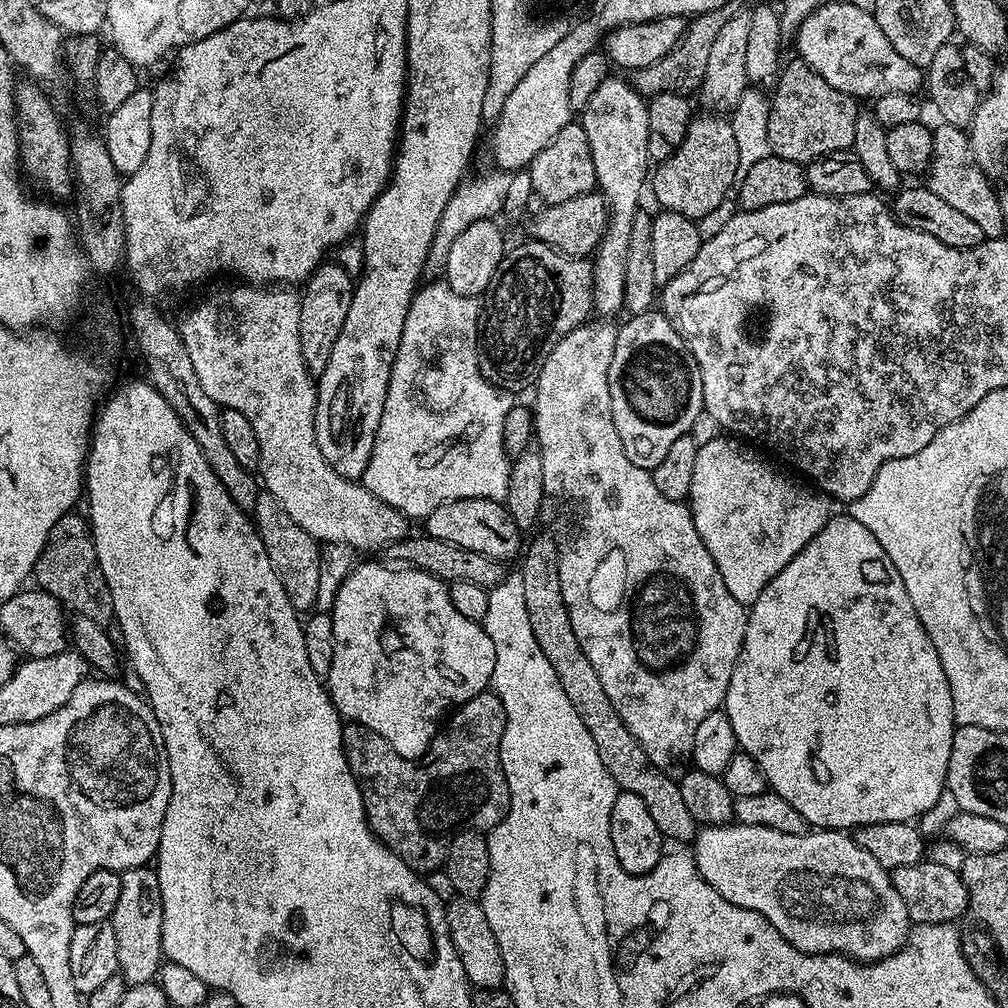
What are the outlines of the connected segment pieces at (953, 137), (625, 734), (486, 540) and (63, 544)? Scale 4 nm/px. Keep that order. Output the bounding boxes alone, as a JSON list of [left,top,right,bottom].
[[926,123,1006,238],[518,534,698,841],[426,498,522,561],[34,514,113,626]]

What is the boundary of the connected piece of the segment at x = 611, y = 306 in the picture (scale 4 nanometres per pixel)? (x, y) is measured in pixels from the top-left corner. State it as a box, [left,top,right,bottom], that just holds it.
[578,74,650,318]

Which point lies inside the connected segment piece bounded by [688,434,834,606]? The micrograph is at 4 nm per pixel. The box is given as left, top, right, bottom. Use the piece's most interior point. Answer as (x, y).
(753, 519)

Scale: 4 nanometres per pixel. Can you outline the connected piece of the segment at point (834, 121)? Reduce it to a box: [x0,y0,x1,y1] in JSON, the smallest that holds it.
[769,60,862,165]

